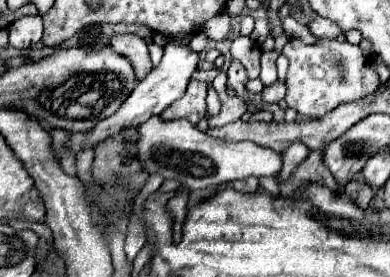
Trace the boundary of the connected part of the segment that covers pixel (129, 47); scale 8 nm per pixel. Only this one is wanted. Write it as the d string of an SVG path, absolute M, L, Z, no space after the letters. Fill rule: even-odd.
M115 34L109 40L109 44L113 50L117 50L119 54L127 56L133 62L139 80L143 80L151 72L153 66L149 60L149 50L147 50L147 44L141 36L137 36L137 34Z

